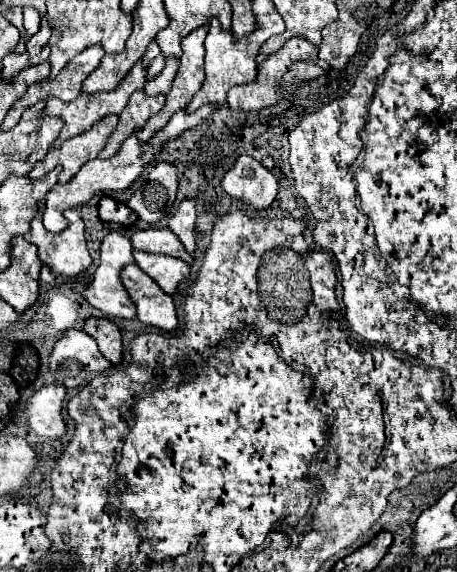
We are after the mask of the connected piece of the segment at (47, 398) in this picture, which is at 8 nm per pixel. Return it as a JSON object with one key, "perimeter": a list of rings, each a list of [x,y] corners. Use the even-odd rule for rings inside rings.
{"perimeter":[[[46,385],[36,391],[26,405],[30,429],[42,437],[62,437],[66,433],[66,421],[62,417],[64,397],[66,389],[62,385]]]}

